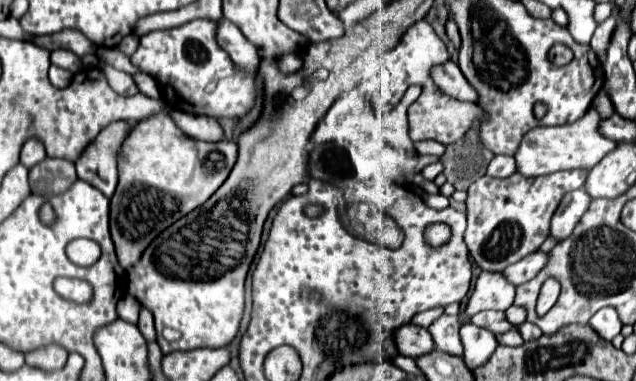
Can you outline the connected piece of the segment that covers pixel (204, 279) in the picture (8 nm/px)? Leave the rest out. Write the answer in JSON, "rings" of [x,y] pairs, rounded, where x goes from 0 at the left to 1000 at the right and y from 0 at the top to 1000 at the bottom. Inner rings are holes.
{"rings":[[[583,73],[574,84],[549,79],[542,84],[542,94],[530,105],[489,115],[476,147],[476,178],[461,194],[442,189],[432,157],[410,157],[407,205],[414,205],[414,289],[404,320],[385,346],[379,346],[373,373],[376,383],[373,425],[360,467],[319,541],[313,541],[310,551],[297,556],[291,572],[278,577],[263,604],[256,604],[225,661],[225,677],[209,703],[200,709],[203,772],[209,772],[228,808],[241,819],[247,898],[256,929],[275,919],[347,913],[360,908],[363,892],[373,882],[385,819],[385,735],[410,640],[414,588],[423,556],[458,504],[461,488],[483,478],[483,404],[489,399],[483,378],[489,373],[498,325],[508,315],[508,304],[514,299],[520,273],[533,257],[533,247],[555,231],[564,215],[571,178],[571,136],[577,136],[583,115],[580,100],[583,100]],[[505,178],[511,178],[517,199],[511,210],[495,210],[492,194]],[[473,226],[483,226],[486,247],[476,262],[464,262],[461,236]]]}

